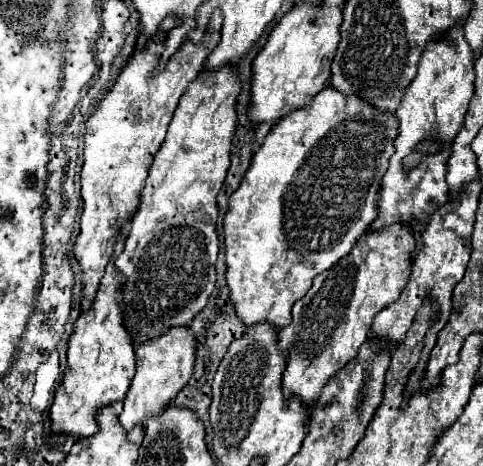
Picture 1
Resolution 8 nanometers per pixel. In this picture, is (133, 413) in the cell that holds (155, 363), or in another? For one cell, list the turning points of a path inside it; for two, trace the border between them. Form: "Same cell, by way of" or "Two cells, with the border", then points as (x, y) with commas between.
Same cell, by way of (147, 393)

